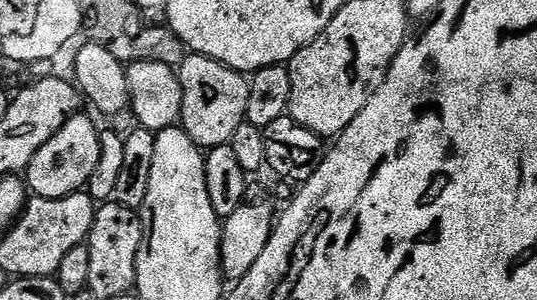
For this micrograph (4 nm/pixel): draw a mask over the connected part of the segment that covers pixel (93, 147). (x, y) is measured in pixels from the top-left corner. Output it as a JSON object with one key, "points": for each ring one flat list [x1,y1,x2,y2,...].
{"points":[[85,112,73,114,66,121,64,128,56,132,32,156,29,166,24,171,24,181,29,193,35,198,63,198,69,194,77,194,89,183,92,172,96,172,96,163,100,161,100,126,97,126]]}

